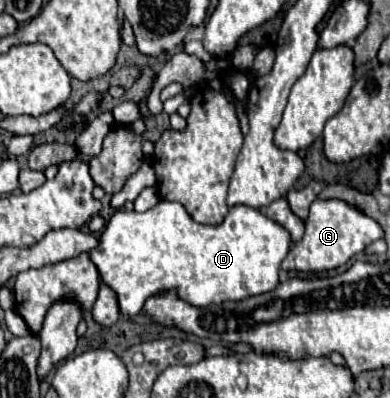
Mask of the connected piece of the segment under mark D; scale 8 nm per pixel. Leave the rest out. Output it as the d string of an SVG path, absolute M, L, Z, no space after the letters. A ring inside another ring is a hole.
M162 199L144 213L124 209L116 211L100 237L98 249L90 251L90 259L98 267L102 283L116 291L120 311L136 317L140 315L144 301L164 289L178 289L178 297L194 307L206 307L222 301L240 301L266 293L278 285L280 263L286 257L290 245L290 233L254 207L234 205L220 225L200 225L180 203Z

